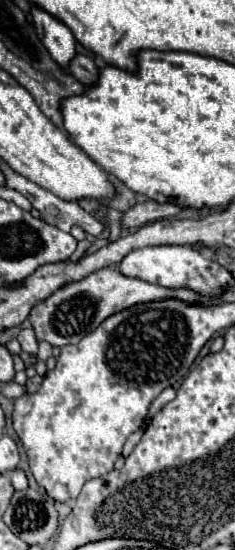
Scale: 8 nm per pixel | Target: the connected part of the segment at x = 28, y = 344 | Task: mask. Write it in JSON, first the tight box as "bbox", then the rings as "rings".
{"bbox":[18,328,38,354],"rings":[[[22,328],[20,334],[18,334],[18,342],[22,344],[24,352],[30,352],[30,354],[38,352],[38,342],[36,342],[36,336],[34,336],[32,328]]]}

